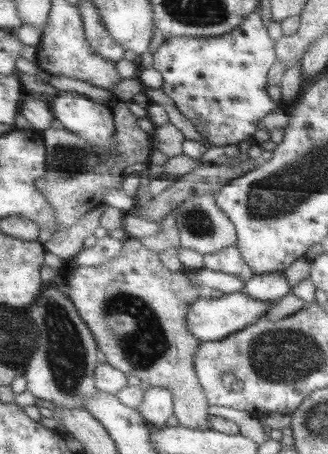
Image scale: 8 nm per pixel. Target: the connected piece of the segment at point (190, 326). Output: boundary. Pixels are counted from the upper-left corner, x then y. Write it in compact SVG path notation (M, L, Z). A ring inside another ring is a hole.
M241 290L222 294L218 298L202 295L188 307L185 326L187 327L187 332L200 343L220 341L253 324L258 317L265 316L266 309L270 305L272 305L272 301L254 300L254 298L250 298L248 294L244 294Z

